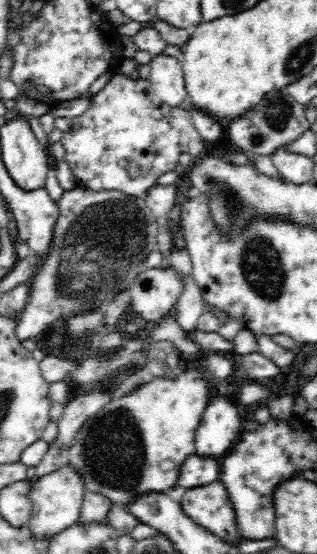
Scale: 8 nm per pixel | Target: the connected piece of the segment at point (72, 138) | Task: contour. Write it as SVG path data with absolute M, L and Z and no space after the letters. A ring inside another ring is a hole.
M114 74L112 79L106 83L106 86L98 93L94 94L92 101L90 101L90 107L80 115L80 117L74 117L70 119L72 123L72 129L63 133L61 137L61 145L65 149L63 160L70 166L70 170L77 177L79 187L88 188L94 191L105 192L110 190L116 190L125 193L127 196L134 196L137 199L144 199L147 191L158 181L158 177L162 177L164 173L172 171L176 165L178 165L178 159L182 153L190 153L197 160L203 157L209 152L209 142L202 138L202 135L196 130L192 117L186 106L172 107L165 101L162 101L158 94L153 90L153 85L148 78L143 79L137 75L125 75Z

